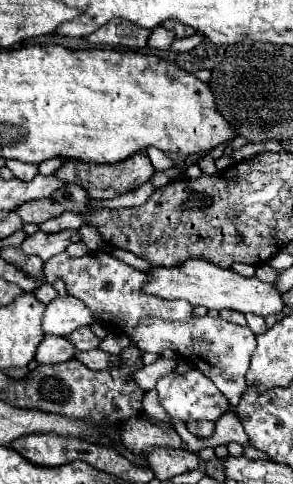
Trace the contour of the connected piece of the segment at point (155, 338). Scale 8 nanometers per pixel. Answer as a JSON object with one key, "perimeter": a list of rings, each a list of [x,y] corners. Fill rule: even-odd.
{"perimeter":[[[209,315],[191,317],[185,323],[165,321],[159,317],[145,317],[137,327],[129,329],[129,339],[141,351],[161,355],[165,349],[171,349],[175,353],[181,353],[217,385],[217,389],[227,397],[231,407],[239,405],[247,389],[245,373],[249,369],[249,359],[251,353],[255,351],[255,335],[249,327],[239,327],[221,317],[209,317]]]}

